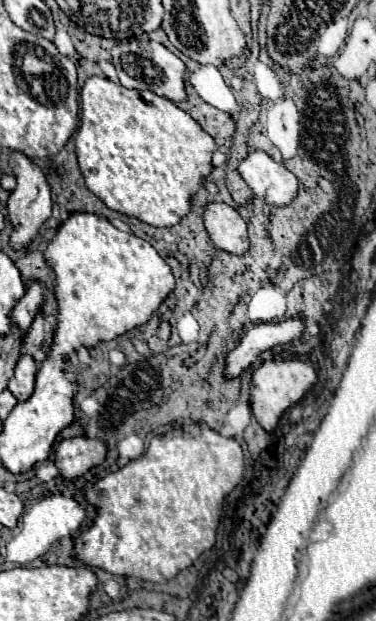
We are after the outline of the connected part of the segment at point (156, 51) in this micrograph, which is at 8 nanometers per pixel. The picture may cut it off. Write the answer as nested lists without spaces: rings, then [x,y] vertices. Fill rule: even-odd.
[[[127,39],[127,41],[119,41],[113,51],[111,51],[111,61],[117,69],[119,81],[121,85],[125,85],[127,89],[137,89],[137,91],[153,91],[165,99],[171,99],[175,103],[179,101],[187,101],[187,93],[185,93],[185,63],[171,53],[167,47],[163,47],[157,41],[149,41],[149,39]]]

